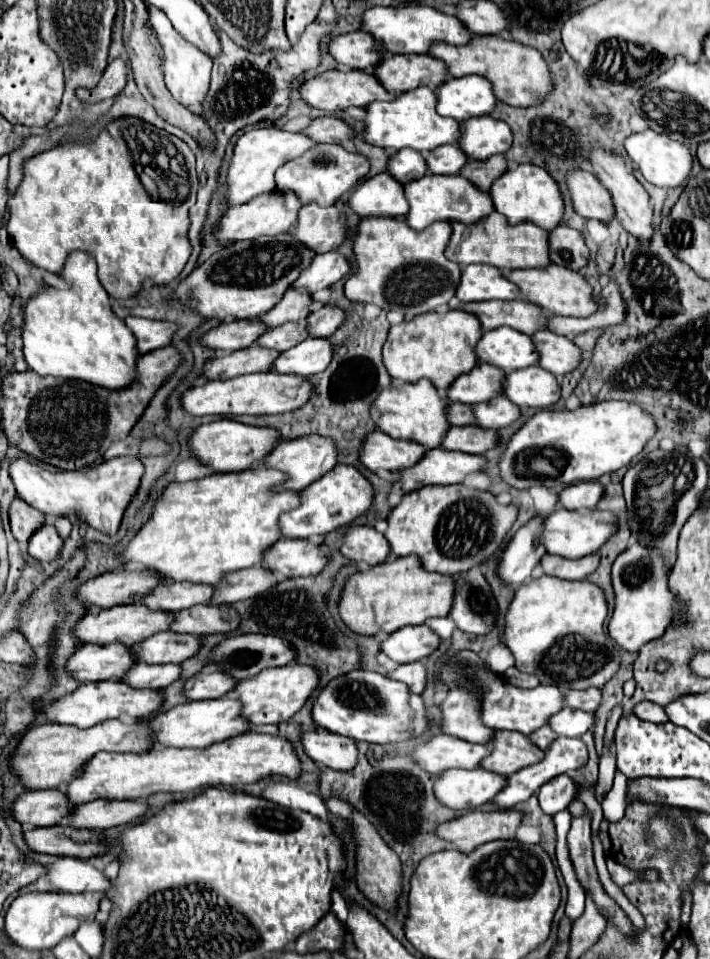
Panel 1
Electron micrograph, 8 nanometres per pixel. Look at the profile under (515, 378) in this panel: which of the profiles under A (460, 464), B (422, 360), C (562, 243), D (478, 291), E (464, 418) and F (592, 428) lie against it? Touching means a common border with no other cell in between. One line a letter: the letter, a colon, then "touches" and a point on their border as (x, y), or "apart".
A: apart
B: apart
C: apart
D: apart
E: apart
F: touches (543, 408)

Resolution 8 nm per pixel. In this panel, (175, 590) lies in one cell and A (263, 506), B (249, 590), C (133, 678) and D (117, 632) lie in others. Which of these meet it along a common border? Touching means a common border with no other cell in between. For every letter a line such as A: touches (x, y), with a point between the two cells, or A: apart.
A: touches (189, 581)
B: touches (212, 594)
C: apart
D: touches (154, 609)

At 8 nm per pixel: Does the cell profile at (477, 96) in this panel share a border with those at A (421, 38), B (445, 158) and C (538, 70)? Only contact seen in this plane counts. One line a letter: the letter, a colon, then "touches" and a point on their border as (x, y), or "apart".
A: apart
B: apart
C: touches (482, 77)

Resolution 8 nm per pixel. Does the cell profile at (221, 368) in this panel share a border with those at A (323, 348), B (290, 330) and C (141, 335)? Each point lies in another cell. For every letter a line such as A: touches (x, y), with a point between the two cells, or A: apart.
A: touches (273, 361)
B: touches (267, 348)
C: apart

